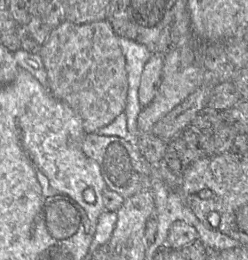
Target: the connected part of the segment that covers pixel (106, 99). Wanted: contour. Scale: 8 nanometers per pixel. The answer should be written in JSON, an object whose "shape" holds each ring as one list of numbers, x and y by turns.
{"shape":[[64,20,51,28,38,54,47,73,47,89,80,117,86,134,108,125,125,110,128,90,126,62,118,36,107,20,84,24]]}

